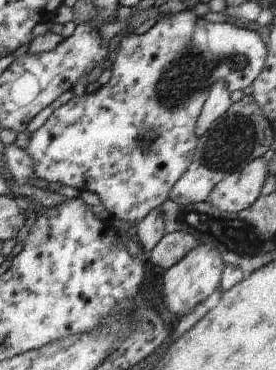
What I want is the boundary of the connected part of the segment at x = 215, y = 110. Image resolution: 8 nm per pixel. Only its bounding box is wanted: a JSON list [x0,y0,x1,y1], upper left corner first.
[196,80,232,137]

